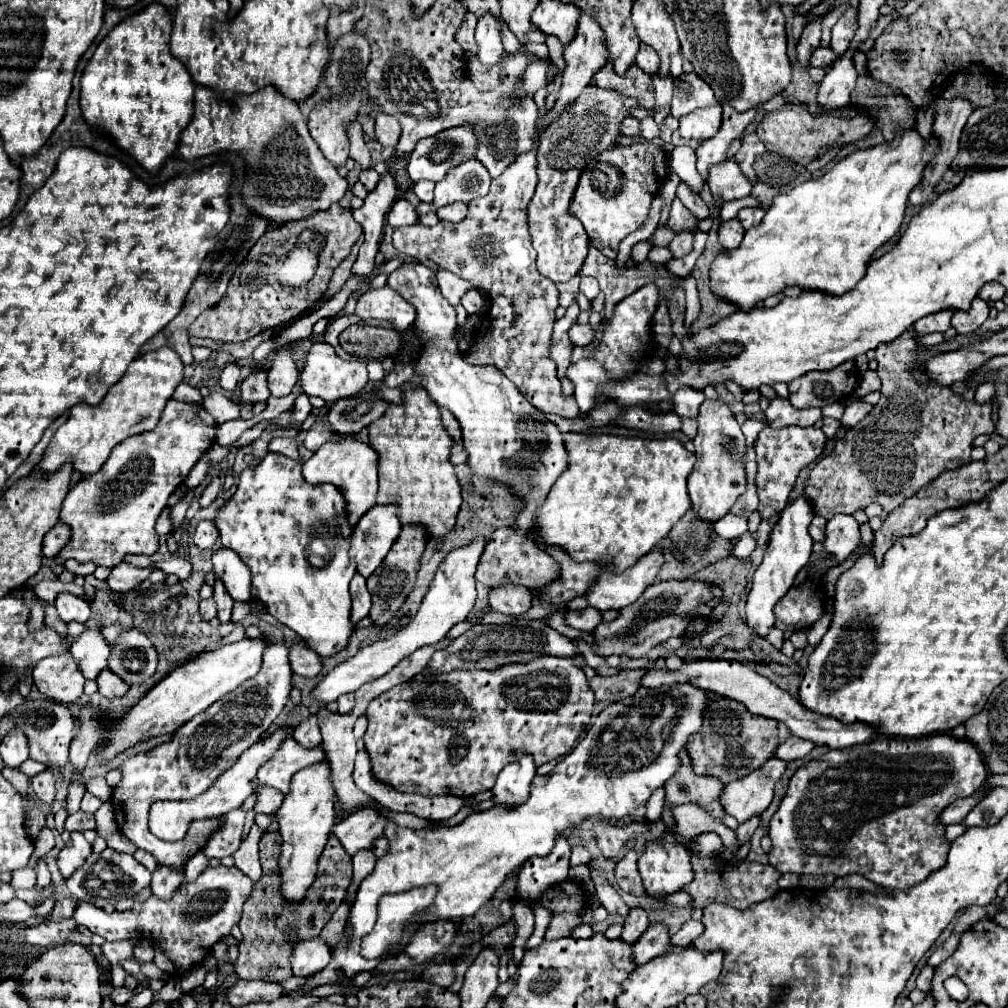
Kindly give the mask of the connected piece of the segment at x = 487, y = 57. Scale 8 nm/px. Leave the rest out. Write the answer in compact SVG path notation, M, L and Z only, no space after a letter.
M485 13L477 21L477 31L475 31L475 41L479 45L479 61L485 65L495 65L499 63L499 55L503 53L503 43L501 43L501 27L505 25L501 15L491 15Z

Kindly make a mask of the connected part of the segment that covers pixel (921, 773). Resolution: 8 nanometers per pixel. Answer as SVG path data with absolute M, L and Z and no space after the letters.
M937 733L937 735L925 735L921 739L901 739L901 737L875 737L869 743L861 743L855 747L847 747L847 749L831 749L829 753L821 755L819 759L813 759L809 763L805 763L803 767L799 767L795 771L795 775L789 779L787 785L787 795L783 797L779 809L775 811L775 815L771 817L769 823L769 837L773 841L773 849L769 853L769 863L779 871L779 873L811 873L811 875L825 875L825 873L833 873L837 877L843 875L851 875L851 873L861 873L863 877L867 877L869 881L883 885L883 887L891 887L891 889L901 889L907 891L911 887L915 887L915 883L921 883L923 879L927 879L933 871L941 869L947 861L947 851L949 851L949 843L943 839L943 825L937 825L937 817L939 811L943 811L943 807L947 807L949 803L953 803L955 799L963 799L963 797L971 797L973 791L977 791L983 781L987 779L987 767L983 765L983 755L979 755L979 749L967 741L967 739L955 739L947 733Z

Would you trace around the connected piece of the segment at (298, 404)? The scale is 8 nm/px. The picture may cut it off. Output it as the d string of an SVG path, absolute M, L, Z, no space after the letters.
M301 393L301 395L295 399L295 407L293 407L293 409L295 409L295 419L297 419L297 421L305 421L305 419L309 417L313 405L311 405L309 397L307 397L305 393Z

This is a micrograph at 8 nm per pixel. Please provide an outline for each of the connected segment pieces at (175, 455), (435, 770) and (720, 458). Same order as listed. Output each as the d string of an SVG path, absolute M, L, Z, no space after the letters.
M169 399L153 431L127 437L111 451L97 473L85 475L69 489L59 521L71 527L71 541L55 559L63 563L73 557L77 561L115 567L129 553L153 555L159 545L155 521L167 507L171 493L187 479L199 457L215 443L215 427L217 421L203 405Z
M545 655L529 663L509 663L495 671L423 671L411 681L379 695L367 707L369 727L363 741L371 757L373 775L379 781L387 781L403 793L427 797L457 795L467 799L491 789L499 771L523 753L535 755L535 763L539 765L567 755L591 721L593 703L593 691L583 669L571 659L561 657Z
M705 399L699 409L697 423L699 423L699 431L697 437L693 439L697 461L687 477L689 497L697 517L701 521L715 523L731 511L737 497L747 489L747 479L745 479L747 443L741 433L741 425L737 417L723 399Z

